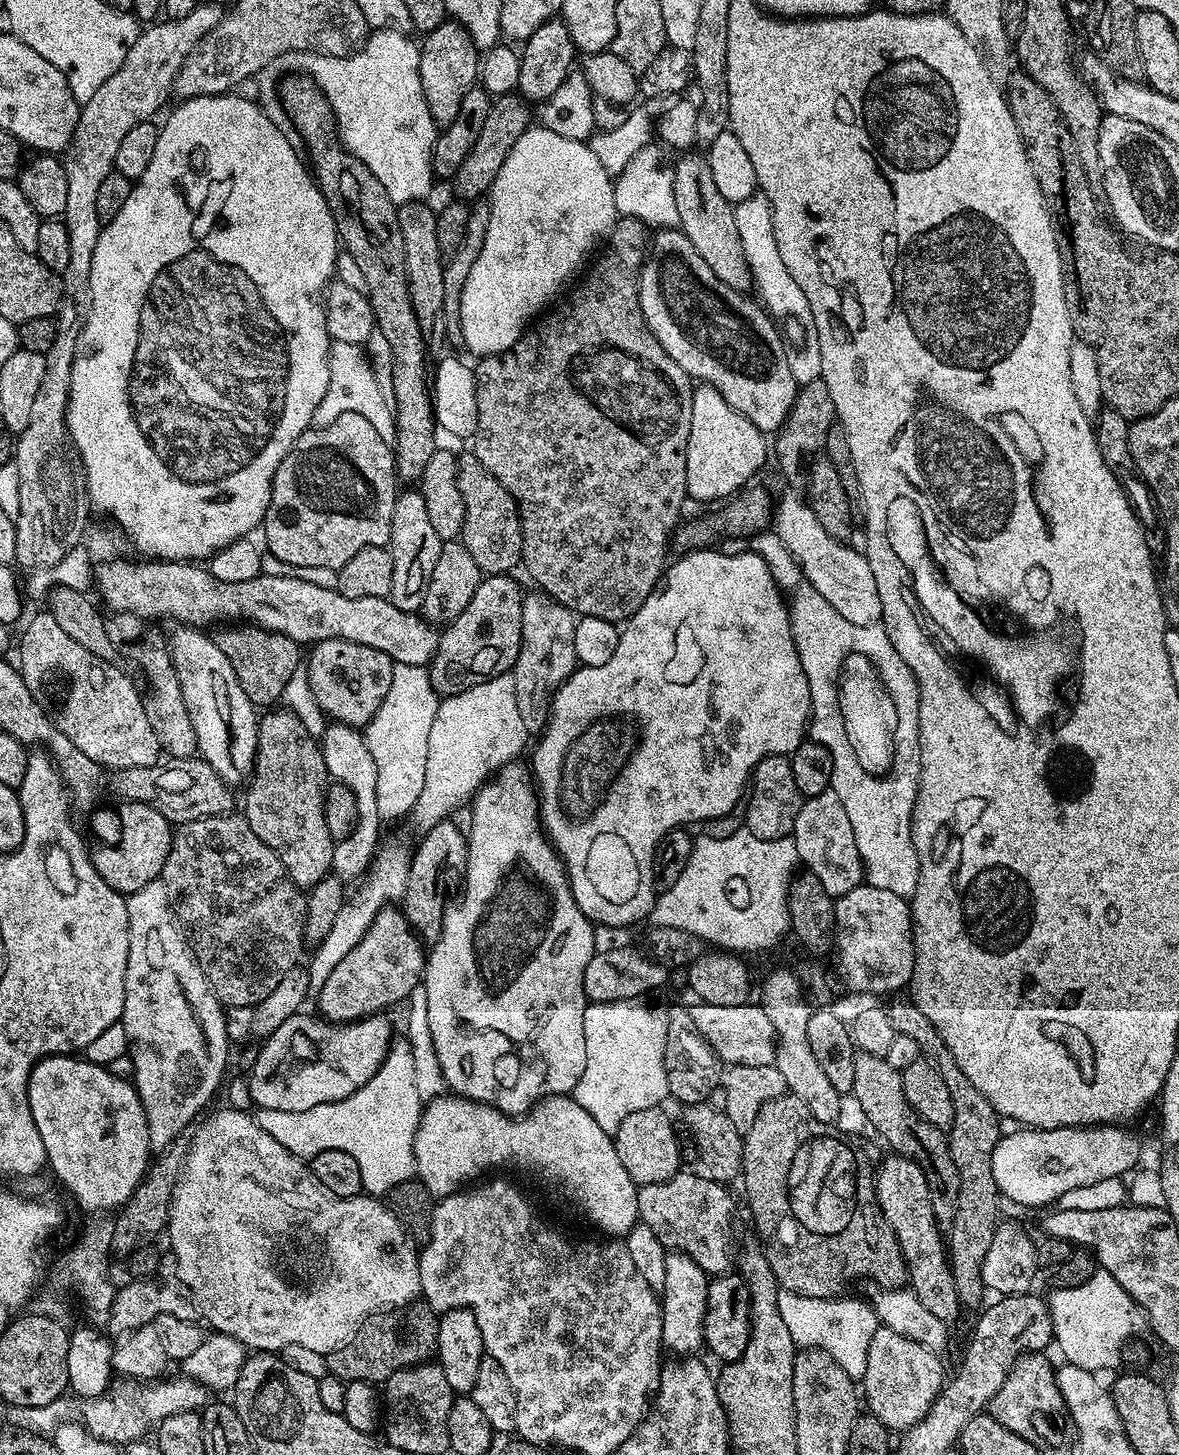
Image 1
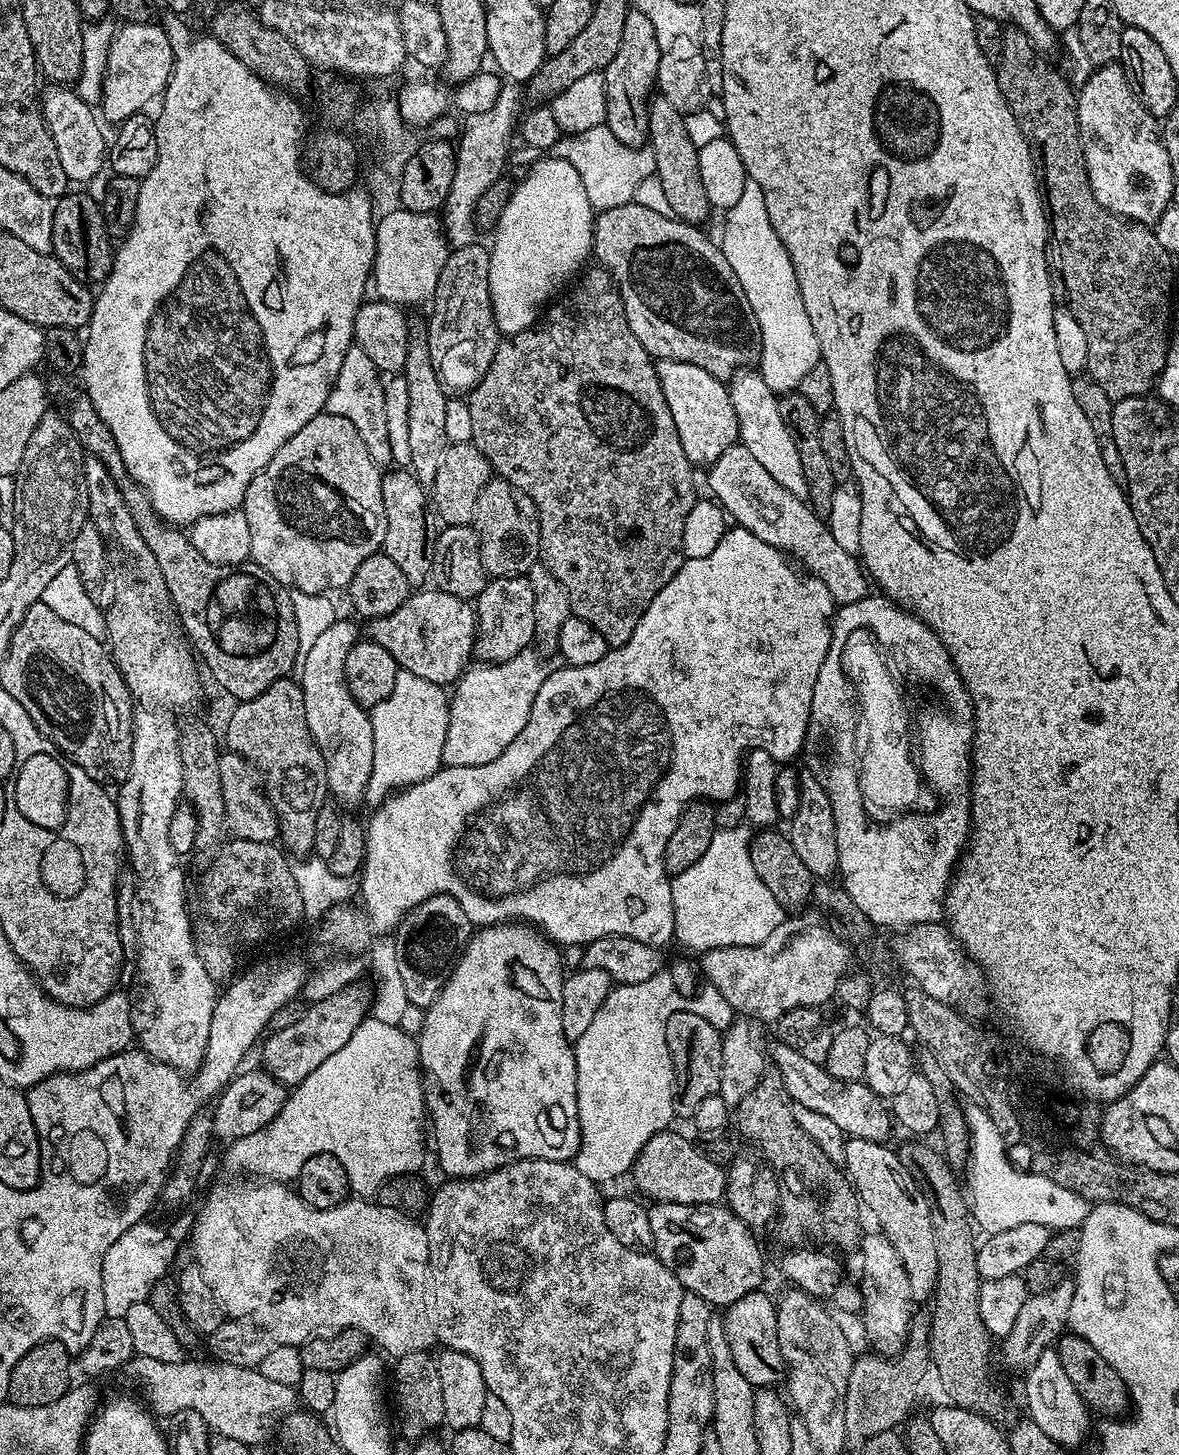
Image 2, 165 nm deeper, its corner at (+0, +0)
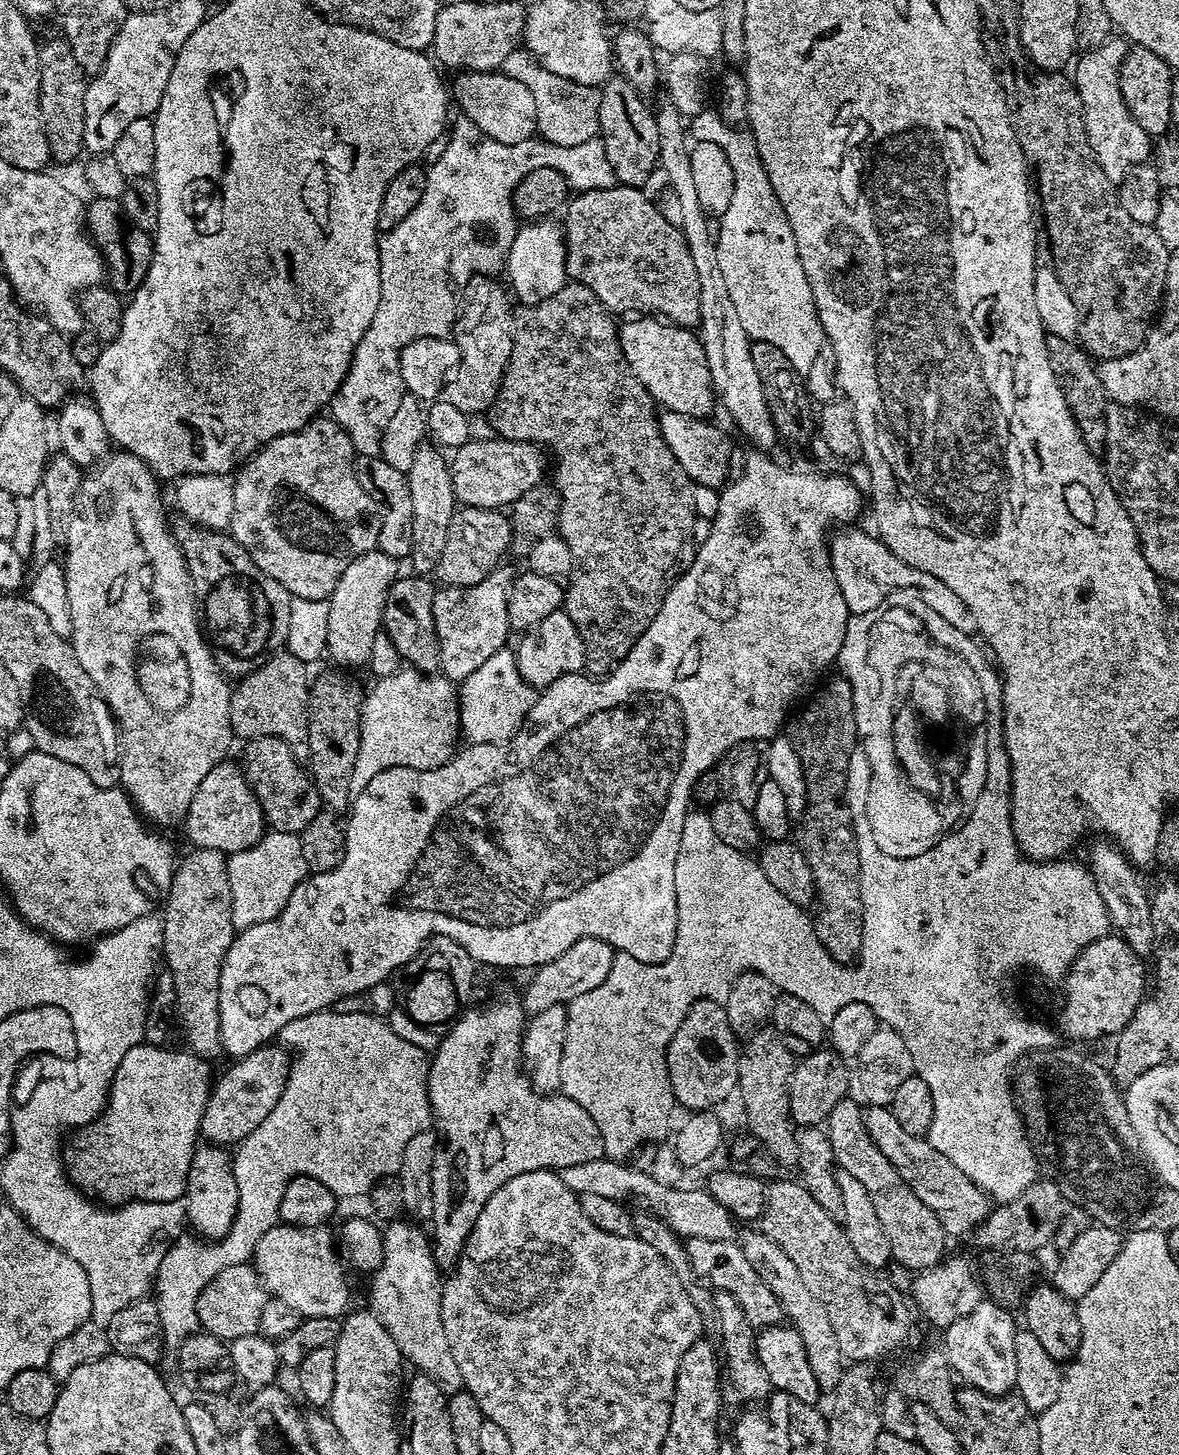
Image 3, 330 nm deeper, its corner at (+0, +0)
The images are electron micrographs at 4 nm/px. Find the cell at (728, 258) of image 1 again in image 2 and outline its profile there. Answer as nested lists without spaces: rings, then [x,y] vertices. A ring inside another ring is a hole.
[[[661,94],[655,95],[648,105],[649,147],[654,150],[656,175],[663,187],[672,213],[688,224],[703,225],[708,212],[713,211],[712,203],[706,198],[706,189],[702,186],[702,176],[698,165],[699,147],[690,141],[687,133],[685,114],[672,105]]]

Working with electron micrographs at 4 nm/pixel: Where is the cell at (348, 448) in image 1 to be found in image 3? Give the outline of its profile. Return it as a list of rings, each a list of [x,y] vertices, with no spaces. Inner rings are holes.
[[[323,418],[314,419],[306,427],[298,429],[297,432],[282,434],[271,440],[269,444],[260,447],[253,456],[244,461],[242,467],[235,473],[232,489],[234,490],[234,512],[230,525],[232,539],[248,551],[250,558],[258,566],[258,570],[262,570],[270,578],[274,578],[274,582],[281,584],[291,597],[327,600],[331,596],[334,586],[338,586],[338,578],[342,578],[346,566],[350,566],[350,562],[354,562],[354,558],[373,551],[377,547],[377,513],[374,511],[371,498],[364,493],[362,486],[358,486],[356,461],[350,438],[346,434],[346,430],[342,430],[342,426],[331,418],[325,418],[325,420]]]

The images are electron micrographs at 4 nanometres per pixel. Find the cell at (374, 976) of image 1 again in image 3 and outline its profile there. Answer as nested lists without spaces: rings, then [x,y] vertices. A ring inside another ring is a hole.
[[[265,1046],[232,1062],[211,1085],[200,1123],[201,1137],[210,1144],[236,1146],[251,1132],[258,1130],[258,1126],[266,1122],[270,1110],[278,1106],[282,1090],[286,1090],[289,1067],[289,1053],[280,1046]]]

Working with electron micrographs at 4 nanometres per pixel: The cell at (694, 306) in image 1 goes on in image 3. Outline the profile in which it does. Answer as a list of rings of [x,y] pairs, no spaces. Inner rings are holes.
[[[599,188],[598,190],[581,191],[581,196],[573,195],[567,201],[562,227],[564,229],[564,265],[568,271],[568,280],[585,284],[594,292],[597,298],[604,304],[605,308],[613,314],[628,312],[624,314],[647,314],[653,318],[663,318],[669,324],[676,324],[680,328],[695,329],[700,323],[700,283],[698,282],[698,270],[694,268],[694,261],[690,256],[690,250],[684,241],[684,236],[679,227],[671,225],[664,220],[659,213],[657,205],[648,201],[647,191],[639,188]]]

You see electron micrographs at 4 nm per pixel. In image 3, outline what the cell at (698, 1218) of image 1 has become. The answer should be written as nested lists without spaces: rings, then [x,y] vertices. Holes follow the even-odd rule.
[[[694,1238],[687,1241],[686,1247],[693,1273],[709,1289],[734,1294],[734,1298],[738,1298],[738,1306],[742,1306],[742,1314],[746,1314],[746,1322],[750,1322],[753,1329],[769,1328],[785,1319],[782,1306],[774,1298],[770,1286],[766,1286],[762,1278],[758,1278],[754,1266],[746,1262],[746,1254],[742,1254],[739,1243],[732,1240]]]

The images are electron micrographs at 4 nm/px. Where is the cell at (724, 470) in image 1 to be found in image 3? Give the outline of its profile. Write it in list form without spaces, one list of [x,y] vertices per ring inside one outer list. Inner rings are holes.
[[[647,314],[639,318],[628,318],[625,324],[619,325],[620,345],[624,361],[630,366],[632,373],[642,382],[642,386],[652,396],[653,401],[661,409],[677,412],[697,418],[711,417],[712,404],[714,408],[714,389],[710,378],[710,366],[706,362],[706,350],[695,331],[680,328],[676,324],[669,324],[660,318],[653,318]]]

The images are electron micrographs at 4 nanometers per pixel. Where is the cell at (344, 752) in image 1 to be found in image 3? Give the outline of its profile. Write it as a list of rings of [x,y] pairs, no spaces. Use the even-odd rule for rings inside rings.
[[[373,550],[354,558],[350,566],[338,578],[338,586],[334,586],[327,602],[330,606],[330,622],[326,622],[326,656],[332,659],[337,669],[363,669],[370,658],[370,650],[374,647],[374,638],[381,635],[384,618],[384,603],[393,582],[398,578],[396,572],[397,557]]]

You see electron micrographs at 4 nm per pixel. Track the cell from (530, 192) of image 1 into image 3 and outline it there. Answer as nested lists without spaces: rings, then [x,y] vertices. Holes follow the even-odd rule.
[[[537,219],[517,227],[516,237],[508,251],[506,277],[511,295],[516,295],[521,305],[531,306],[550,298],[550,294],[558,294],[558,290],[562,290],[568,280],[568,271],[564,265],[564,229],[557,221],[555,224],[554,220]]]

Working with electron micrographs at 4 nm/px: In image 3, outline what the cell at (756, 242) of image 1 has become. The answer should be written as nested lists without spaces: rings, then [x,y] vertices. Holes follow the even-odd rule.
[[[716,110],[702,111],[690,120],[691,139],[696,142],[714,142],[714,146],[726,154],[730,170],[734,170],[734,195],[730,197],[730,206],[724,215],[719,217],[720,234],[718,230],[715,237],[718,266],[722,270],[722,278],[726,278],[730,302],[734,302],[734,310],[738,310],[738,318],[742,318],[742,326],[748,331],[749,337],[786,354],[792,369],[803,374],[810,370],[810,362],[818,358],[818,350],[825,347],[824,331],[816,313],[814,298],[810,294],[810,282],[806,282],[806,274],[798,258],[794,230],[790,230],[790,222],[774,194],[774,186],[770,186],[770,178],[760,161],[756,143],[747,131],[738,132],[734,128],[737,127],[722,119]]]

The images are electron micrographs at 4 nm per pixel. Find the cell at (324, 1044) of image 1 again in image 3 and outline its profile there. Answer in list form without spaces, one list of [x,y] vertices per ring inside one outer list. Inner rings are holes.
[[[201,1143],[190,1162],[186,1189],[186,1220],[205,1241],[221,1240],[230,1230],[238,1210],[238,1182],[234,1178],[233,1157],[227,1147]]]

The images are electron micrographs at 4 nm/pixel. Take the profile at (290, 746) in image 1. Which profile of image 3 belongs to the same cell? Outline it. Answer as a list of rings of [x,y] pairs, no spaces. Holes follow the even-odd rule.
[[[286,650],[271,653],[263,662],[257,663],[252,673],[232,688],[230,698],[230,726],[233,737],[241,741],[256,740],[259,736],[273,736],[282,738],[286,746],[295,754],[297,760],[304,762],[308,758],[308,698],[310,695],[310,675],[308,676],[309,665],[305,661],[294,658]]]

